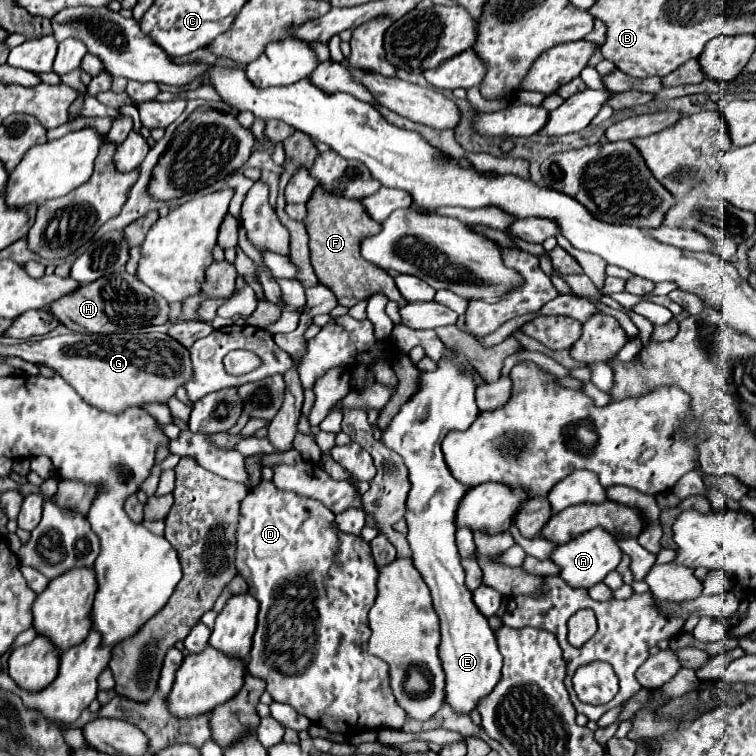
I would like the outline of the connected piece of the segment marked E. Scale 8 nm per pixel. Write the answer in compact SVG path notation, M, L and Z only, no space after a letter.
M451 347L445 349L451 353L451 357L441 359L435 371L419 373L417 391L389 421L381 441L389 449L397 451L409 467L411 491L405 513L409 527L407 541L413 551L413 563L423 575L433 597L433 607L441 619L439 657L445 671L447 701L455 711L469 713L477 705L477 699L489 695L489 691L493 691L497 685L503 657L497 649L497 641L493 639L493 631L487 619L477 611L471 599L471 591L465 587L465 573L455 545L455 511L467 487L457 483L445 465L441 441L453 429L467 429L479 409L475 405L475 367L461 351Z

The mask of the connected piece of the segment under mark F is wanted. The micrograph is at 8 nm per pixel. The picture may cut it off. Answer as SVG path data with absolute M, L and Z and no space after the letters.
M321 185L315 187L311 199L307 201L307 215L303 219L309 233L309 249L311 249L311 265L315 269L317 279L327 285L335 295L339 305L353 307L357 301L371 297L373 293L385 293L389 299L397 301L403 307L407 301L399 293L393 277L375 263L369 263L361 257L359 243L367 235L375 235L381 225L369 217L363 203L359 199L337 197L325 191Z

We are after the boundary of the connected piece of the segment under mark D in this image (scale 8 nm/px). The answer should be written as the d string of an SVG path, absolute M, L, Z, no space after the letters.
M261 481L241 501L241 519L239 519L239 525L237 525L237 571L247 581L249 593L259 601L259 625L257 625L257 631L253 635L253 649L251 649L251 655L249 655L251 659L247 663L247 671L255 677L265 679L267 693L273 697L273 701L289 703L293 709L301 711L301 715L309 717L313 723L327 727L329 731L337 731L337 733L345 733L345 735L353 735L353 733L367 731L367 729L379 729L379 727L385 727L385 725L393 727L393 729L403 727L407 713L399 707L399 703L395 701L395 695L391 691L389 665L367 651L369 649L369 637L371 637L367 613L369 613L369 609L371 609L371 605L377 597L375 581L377 581L377 575L379 575L367 541L359 539L357 535L341 533L335 525L335 515L321 501L295 495L293 491L281 491L273 485L273 481Z

